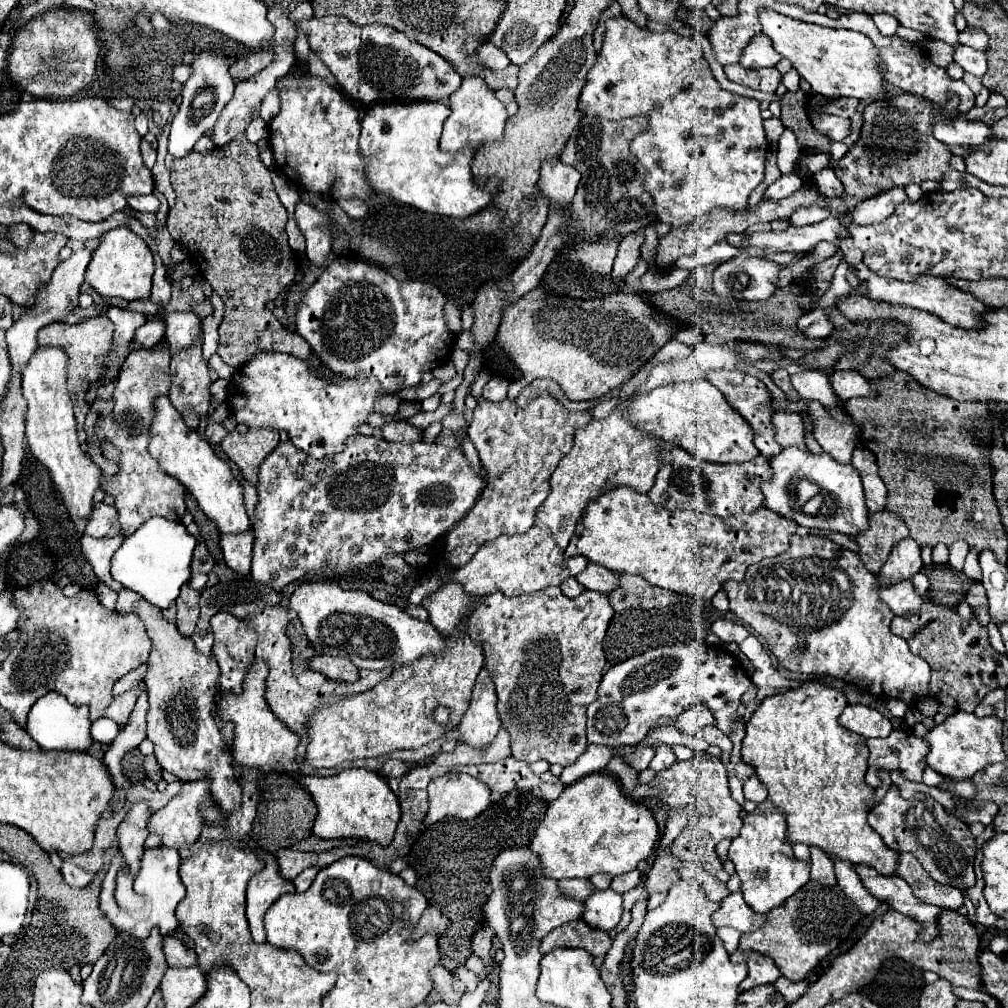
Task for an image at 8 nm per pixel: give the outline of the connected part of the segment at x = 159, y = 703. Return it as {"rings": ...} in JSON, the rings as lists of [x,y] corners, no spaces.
{"rings":[[[140,602],[134,612],[144,620],[148,636],[152,638],[144,684],[150,698],[148,738],[154,742],[154,756],[158,764],[184,782],[198,780],[202,776],[208,778],[220,808],[224,812],[236,812],[242,804],[242,788],[234,778],[232,754],[230,748],[226,748],[214,718],[214,686],[220,678],[216,660],[200,654],[194,648],[194,642],[186,640],[174,624],[166,622],[156,606]]]}

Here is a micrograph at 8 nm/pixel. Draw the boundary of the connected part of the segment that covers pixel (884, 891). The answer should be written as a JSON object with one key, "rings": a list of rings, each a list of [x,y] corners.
{"rings":[[[858,864],[856,872],[862,884],[866,886],[866,890],[874,898],[886,902],[892,910],[906,914],[918,920],[920,924],[924,924],[924,938],[922,938],[924,942],[930,942],[938,936],[938,914],[940,914],[938,906],[932,906],[914,898],[910,886],[898,876],[882,876],[874,868],[864,864]]]}

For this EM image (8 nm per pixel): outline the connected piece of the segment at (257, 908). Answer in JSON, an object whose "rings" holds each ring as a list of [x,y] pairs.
{"rings":[[[258,850],[256,852],[266,868],[260,870],[258,874],[252,876],[246,891],[246,918],[249,924],[249,930],[252,932],[254,942],[266,942],[266,932],[264,932],[264,914],[266,910],[285,893],[294,893],[295,886],[292,881],[286,880],[278,874],[278,864],[276,858],[266,852]]]}

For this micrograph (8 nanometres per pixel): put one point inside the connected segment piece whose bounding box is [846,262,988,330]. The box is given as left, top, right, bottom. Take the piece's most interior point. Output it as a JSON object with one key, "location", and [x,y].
{"location":[935,295]}

